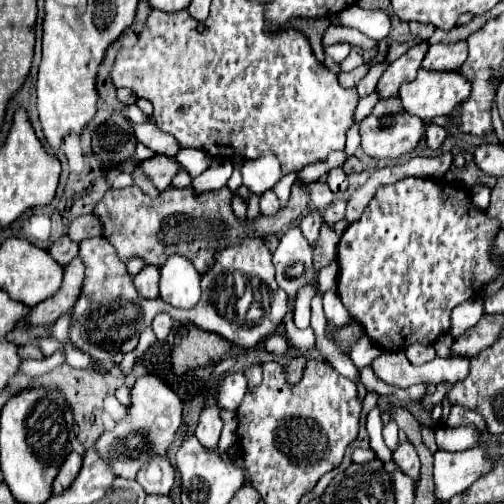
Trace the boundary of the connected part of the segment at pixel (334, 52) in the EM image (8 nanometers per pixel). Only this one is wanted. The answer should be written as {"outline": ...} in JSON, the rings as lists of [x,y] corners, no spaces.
{"outline":[[[332,44],[332,46],[326,48],[326,54],[328,54],[334,62],[340,64],[340,62],[350,54],[350,50],[352,50],[350,44]]]}

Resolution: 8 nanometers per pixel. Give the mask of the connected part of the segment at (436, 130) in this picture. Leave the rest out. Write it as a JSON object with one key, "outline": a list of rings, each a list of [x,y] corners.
{"outline":[[[428,124],[426,126],[426,144],[432,150],[440,148],[440,144],[444,142],[444,138],[446,138],[446,130],[442,126],[438,126],[438,124]]]}

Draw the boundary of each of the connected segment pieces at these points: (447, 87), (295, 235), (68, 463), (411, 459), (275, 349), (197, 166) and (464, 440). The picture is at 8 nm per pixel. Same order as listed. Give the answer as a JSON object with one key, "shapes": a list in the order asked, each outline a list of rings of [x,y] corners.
{"shapes":[[[[418,70],[418,76],[412,82],[404,82],[400,86],[400,98],[404,102],[404,110],[408,114],[416,114],[422,120],[432,120],[436,116],[446,116],[452,114],[472,92],[472,82],[460,74],[460,72],[428,72],[428,70]]],[[[292,226],[282,238],[272,254],[276,266],[276,282],[288,294],[296,294],[296,290],[310,278],[312,274],[312,252],[310,244],[302,236],[298,226]]],[[[78,452],[68,454],[68,458],[64,460],[64,466],[60,468],[60,474],[56,476],[56,486],[54,486],[56,496],[60,496],[64,490],[70,488],[70,484],[76,480],[80,466],[82,466],[82,454],[78,454]]],[[[408,440],[398,444],[398,448],[394,450],[394,462],[406,476],[410,476],[414,482],[418,482],[418,478],[420,478],[420,460],[418,460],[416,448]]],[[[280,333],[272,334],[272,336],[268,336],[268,340],[266,340],[266,350],[272,352],[272,354],[276,354],[276,356],[284,356],[286,346],[288,346],[288,340]]],[[[182,148],[178,154],[176,154],[178,162],[182,164],[184,170],[188,170],[192,176],[198,176],[202,174],[208,166],[210,166],[210,156],[208,152],[200,150],[200,148]]],[[[438,426],[436,428],[436,442],[442,450],[458,452],[466,450],[468,446],[474,446],[476,442],[476,428],[450,428],[450,426]]]]}

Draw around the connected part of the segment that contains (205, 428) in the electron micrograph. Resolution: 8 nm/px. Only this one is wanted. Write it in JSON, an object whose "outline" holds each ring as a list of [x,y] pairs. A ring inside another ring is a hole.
{"outline":[[[218,406],[202,410],[195,430],[195,433],[199,433],[202,446],[206,446],[206,448],[218,446],[220,430],[222,430],[222,420],[218,414]]]}

